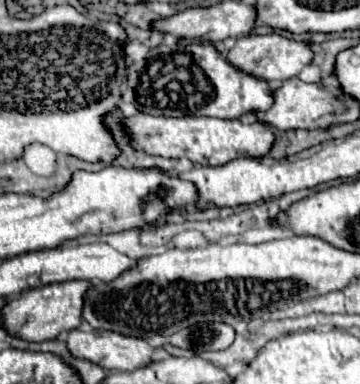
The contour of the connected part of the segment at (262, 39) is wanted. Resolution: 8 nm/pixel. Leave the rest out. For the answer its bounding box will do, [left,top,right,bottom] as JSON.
[228,34,314,89]

